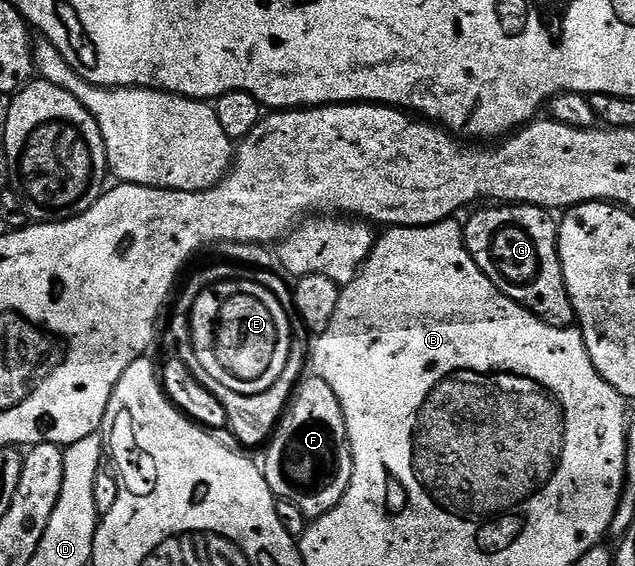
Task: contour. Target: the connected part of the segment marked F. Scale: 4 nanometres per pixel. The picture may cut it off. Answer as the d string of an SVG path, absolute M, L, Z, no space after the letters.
M304 377L295 387L266 450L267 459L261 462L261 469L269 488L276 499L284 498L297 504L309 520L337 508L349 488L349 480L353 480L353 456L345 416L341 404L337 404L337 396L333 396L333 388L320 378Z

